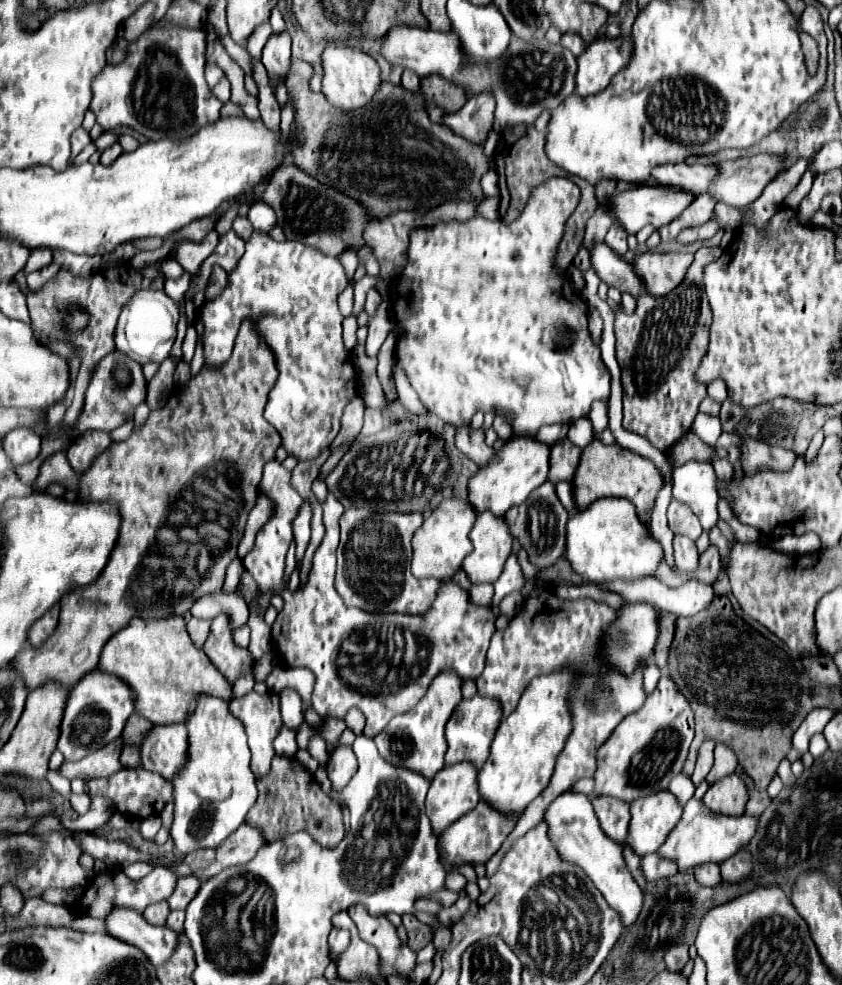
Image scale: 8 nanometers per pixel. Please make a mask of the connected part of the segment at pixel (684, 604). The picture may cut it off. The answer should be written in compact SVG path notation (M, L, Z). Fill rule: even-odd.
M643 579L637 583L605 583L609 591L621 593L627 601L647 601L659 605L665 611L675 613L677 617L691 617L705 609L715 597L713 587L697 579L689 579L679 587L669 587L659 579Z

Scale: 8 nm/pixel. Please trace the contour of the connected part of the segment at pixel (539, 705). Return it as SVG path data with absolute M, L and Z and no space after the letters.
M565 671L535 677L519 699L517 709L501 721L491 755L479 771L479 795L495 811L505 817L519 817L525 807L547 787L553 775L555 755L563 749L567 735L571 733L569 709L567 709L569 675Z

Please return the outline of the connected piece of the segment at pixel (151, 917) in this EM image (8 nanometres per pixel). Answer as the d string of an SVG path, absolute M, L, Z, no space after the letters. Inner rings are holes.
M163 901L163 903L149 905L149 907L143 911L143 917L145 917L149 923L155 923L155 925L165 925L165 923L167 923L169 913L171 913L171 909L169 909L167 901Z

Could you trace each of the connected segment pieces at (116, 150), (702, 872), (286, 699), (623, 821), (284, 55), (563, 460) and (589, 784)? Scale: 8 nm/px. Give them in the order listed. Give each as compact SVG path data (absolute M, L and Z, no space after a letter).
M113 143L111 147L107 147L107 149L101 153L101 159L99 159L99 161L101 161L103 165L111 165L111 163L121 155L121 151L123 151L123 149L119 147L119 143Z
M707 863L703 867L697 867L695 869L695 879L699 881L699 885L703 887L715 887L721 883L721 871L719 871L719 865L715 863Z
M285 689L279 693L279 697L281 697L281 715L285 727L299 727L305 721L299 693L295 693L293 689Z
M593 797L591 803L595 807L595 815L597 815L603 831L615 843L623 843L627 839L629 821L631 821L629 803L615 799L615 797Z
M289 33L271 35L263 49L263 65L269 73L271 87L277 89L279 83L285 81L289 69L291 69L291 37Z
M563 439L551 447L551 469L549 469L549 481L571 481L577 467L579 467L581 449L573 445L569 439Z
M585 778L579 780L576 784L573 785L572 791L574 793L581 793L584 795L587 795L588 797L591 797L594 789L594 780L591 778Z

